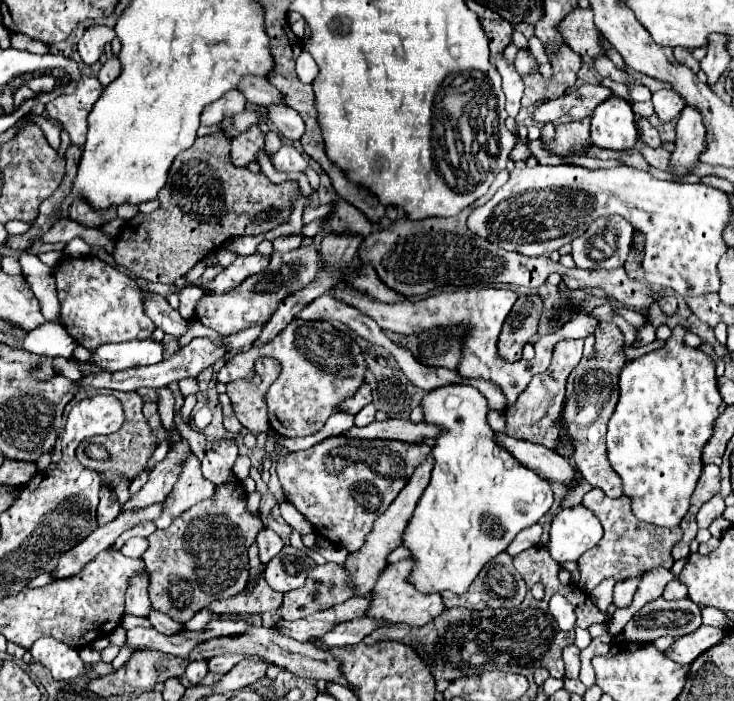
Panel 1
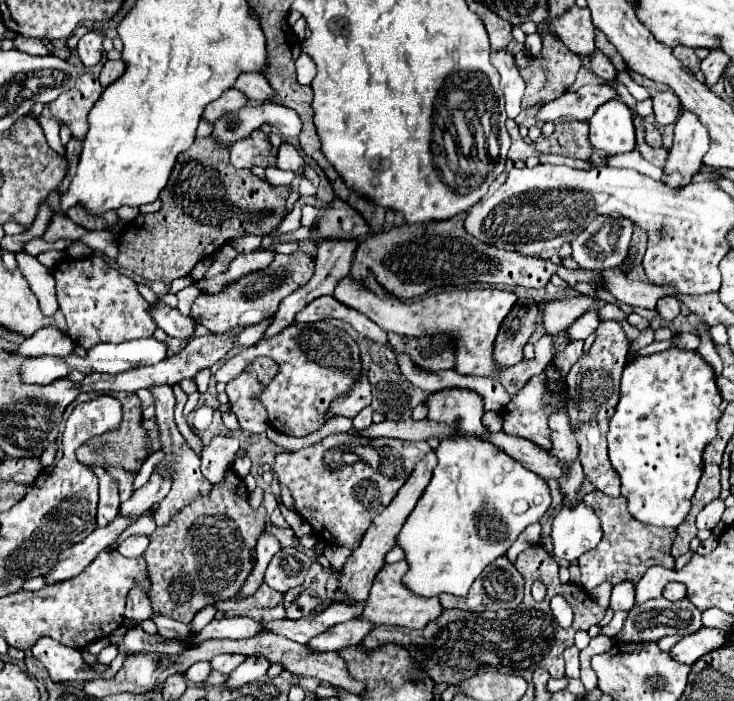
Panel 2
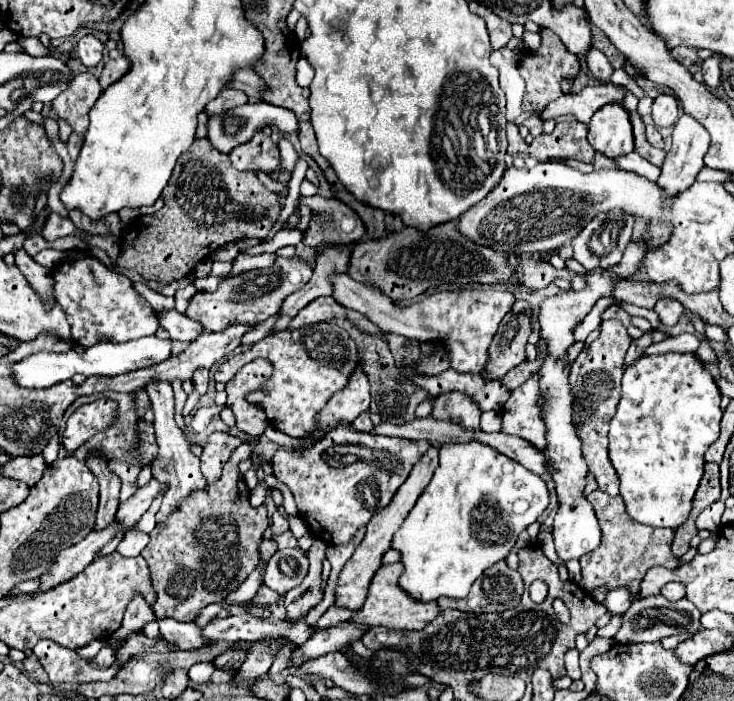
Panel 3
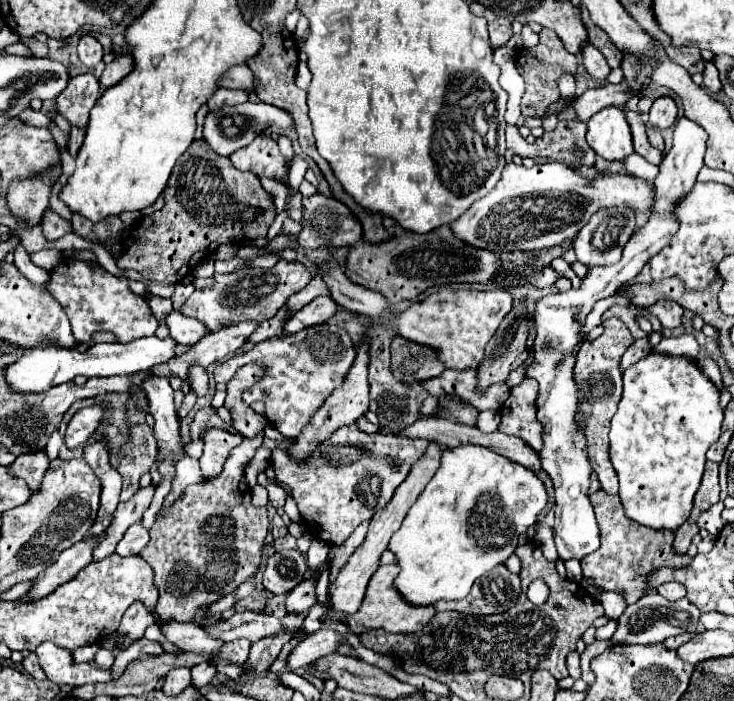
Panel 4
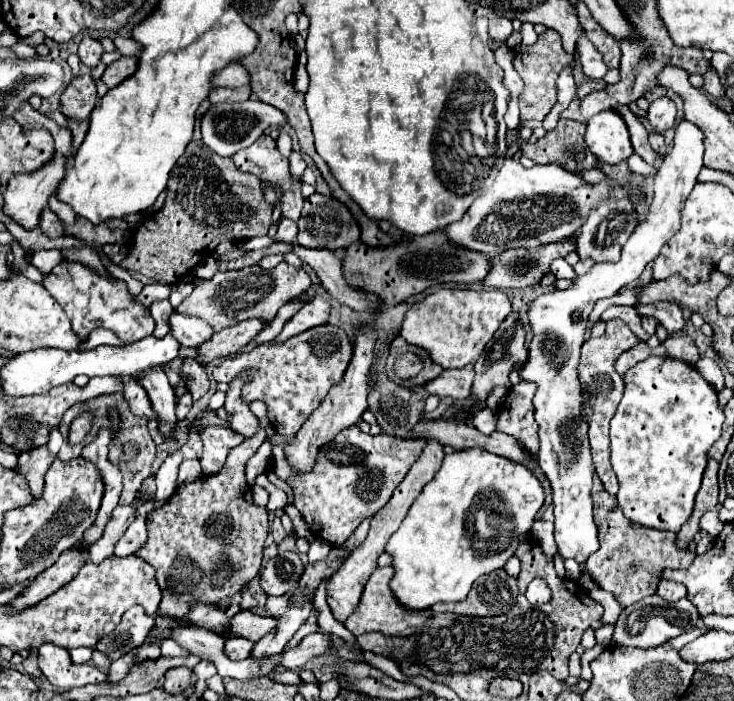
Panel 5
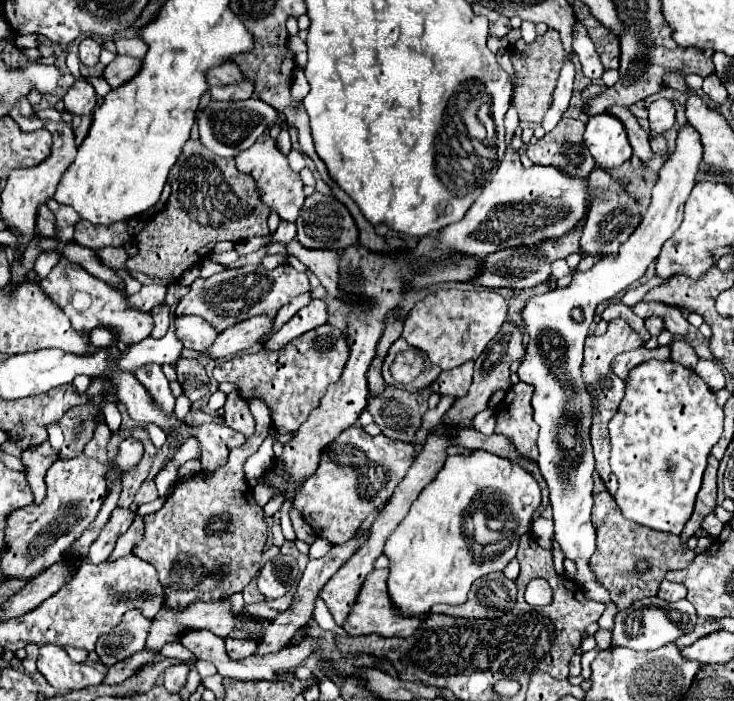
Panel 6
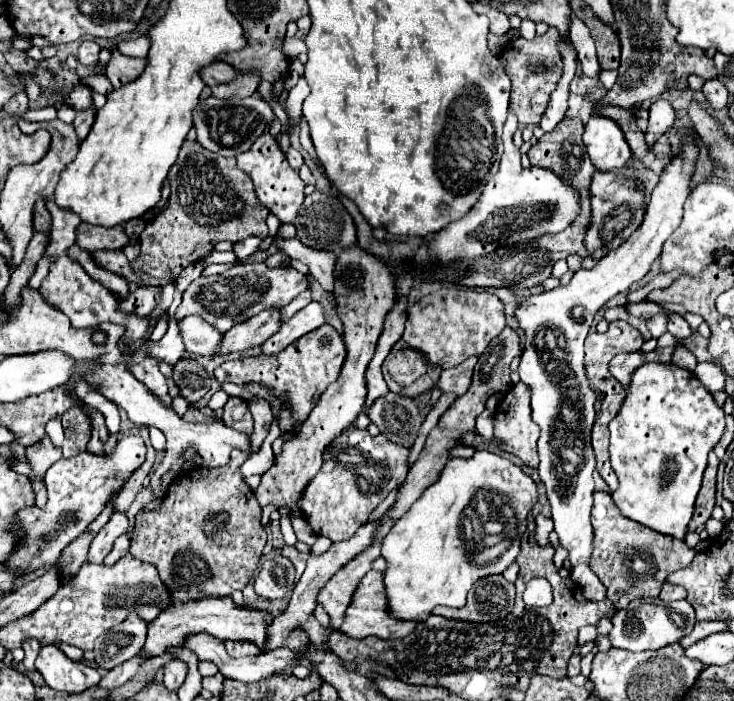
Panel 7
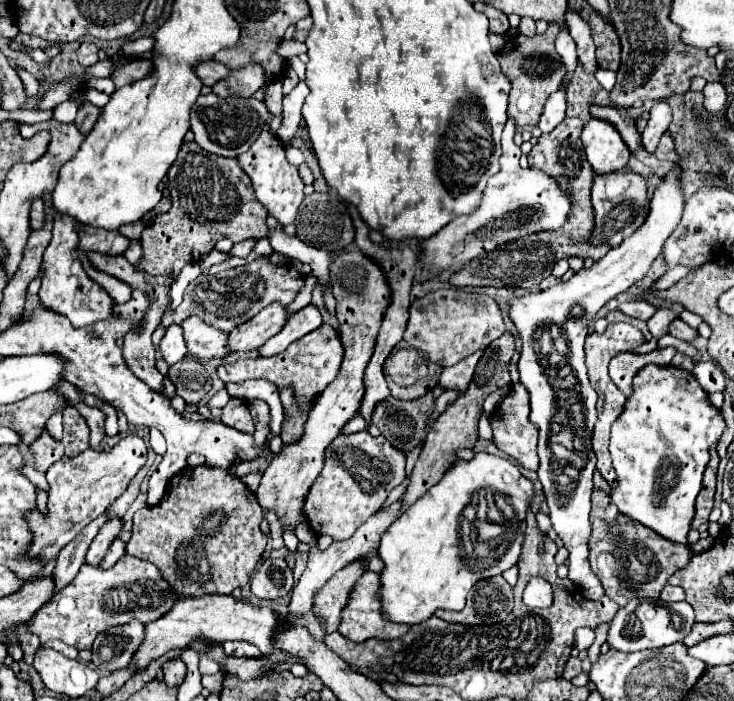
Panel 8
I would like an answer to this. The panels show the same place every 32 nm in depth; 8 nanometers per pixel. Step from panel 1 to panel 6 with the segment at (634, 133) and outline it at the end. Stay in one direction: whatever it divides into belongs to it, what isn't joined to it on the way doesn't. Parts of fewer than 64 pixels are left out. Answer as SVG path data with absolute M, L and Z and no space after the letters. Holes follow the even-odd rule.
M608 112L590 116L584 132L584 144L600 168L618 168L632 156L624 124Z

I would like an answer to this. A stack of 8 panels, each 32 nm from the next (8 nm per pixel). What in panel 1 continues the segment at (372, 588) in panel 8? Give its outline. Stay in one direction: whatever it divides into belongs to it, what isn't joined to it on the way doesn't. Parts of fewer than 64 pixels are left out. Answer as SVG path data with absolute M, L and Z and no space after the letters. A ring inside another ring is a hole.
M406 558L406 560L400 560L396 564L390 564L382 576L378 578L376 586L374 586L374 600L368 608L368 616L380 620L388 620L390 624L410 624L410 626L424 626L426 622L430 622L432 618L436 618L438 614L444 612L444 602L442 602L442 596L432 592L432 594L420 594L412 582L408 582L408 574L412 574L412 558Z

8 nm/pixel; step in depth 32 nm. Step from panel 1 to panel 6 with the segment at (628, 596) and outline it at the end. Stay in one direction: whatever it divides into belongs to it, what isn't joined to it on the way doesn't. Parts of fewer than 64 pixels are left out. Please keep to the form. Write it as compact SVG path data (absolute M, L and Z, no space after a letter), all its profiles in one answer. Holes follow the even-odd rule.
M684 124L678 130L674 152L666 156L666 162L658 172L658 180L652 190L650 208L642 218L640 226L620 246L618 256L602 258L588 272L574 272L570 286L554 288L546 294L530 298L530 302L522 312L530 340L526 346L526 356L518 368L518 376L522 382L528 382L534 386L532 408L534 408L534 420L540 426L538 466L550 488L550 502L554 508L554 538L560 544L564 556L576 562L578 566L576 584L582 588L586 598L606 606L604 615L598 620L599 629L612 629L619 609L612 602L608 591L596 582L594 574L588 570L588 558L596 548L596 528L590 516L594 505L595 459L588 440L590 394L580 374L582 346L588 336L588 328L592 324L596 306L608 298L614 298L618 292L626 290L632 282L640 280L648 264L658 258L664 242L680 228L684 202L696 184L700 162L702 162L700 132L694 126Z

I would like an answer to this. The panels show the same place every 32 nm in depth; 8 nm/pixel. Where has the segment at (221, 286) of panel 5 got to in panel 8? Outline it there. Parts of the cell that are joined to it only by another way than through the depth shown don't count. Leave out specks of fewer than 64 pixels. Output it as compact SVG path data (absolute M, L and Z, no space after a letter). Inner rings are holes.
M266 258L254 260L246 266L230 268L224 272L218 272L214 276L202 274L196 280L192 280L184 292L184 300L176 310L166 310L162 316L162 324L180 324L188 316L196 314L210 326L230 332L234 326L240 326L248 322L252 316L256 316L262 308L266 308L272 302L280 302L286 306L296 298L296 294L304 288L304 276L294 266L272 266Z

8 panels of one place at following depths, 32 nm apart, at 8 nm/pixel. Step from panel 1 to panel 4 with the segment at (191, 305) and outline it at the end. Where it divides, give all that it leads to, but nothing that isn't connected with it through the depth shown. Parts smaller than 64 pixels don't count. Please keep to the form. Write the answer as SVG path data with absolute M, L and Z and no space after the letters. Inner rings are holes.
M178 284L178 286L176 286L176 290L174 290L174 294L172 294L174 308L176 308L176 310L182 310L184 302L190 298L190 294L192 294L194 290L196 290L196 288L194 288L192 284L188 284L188 286L182 286L182 284Z

